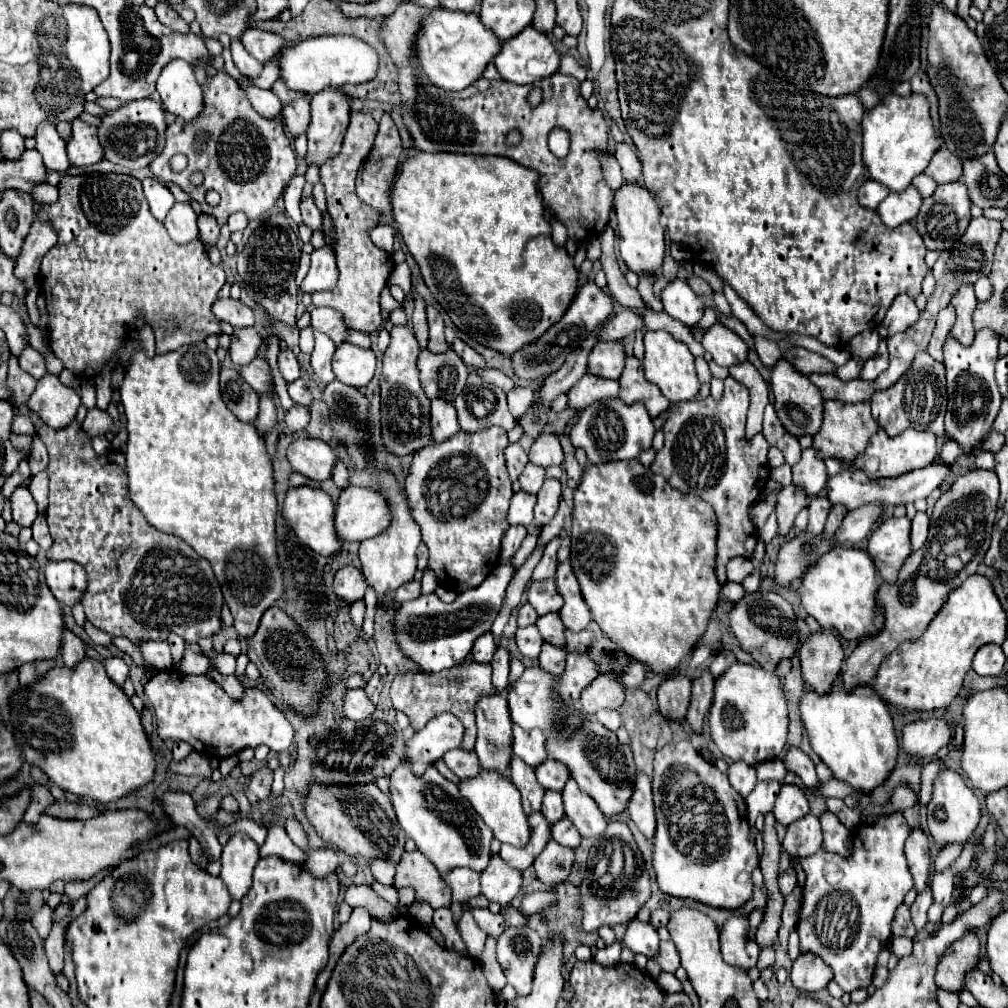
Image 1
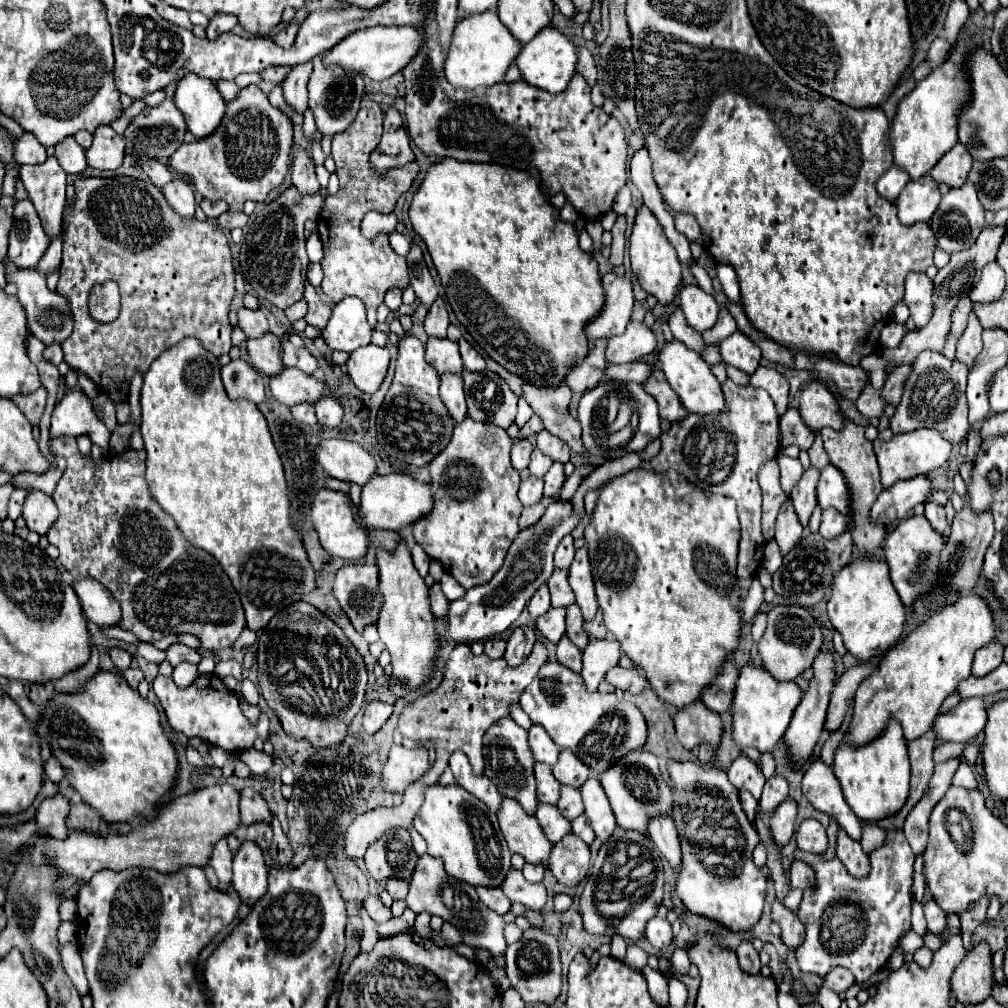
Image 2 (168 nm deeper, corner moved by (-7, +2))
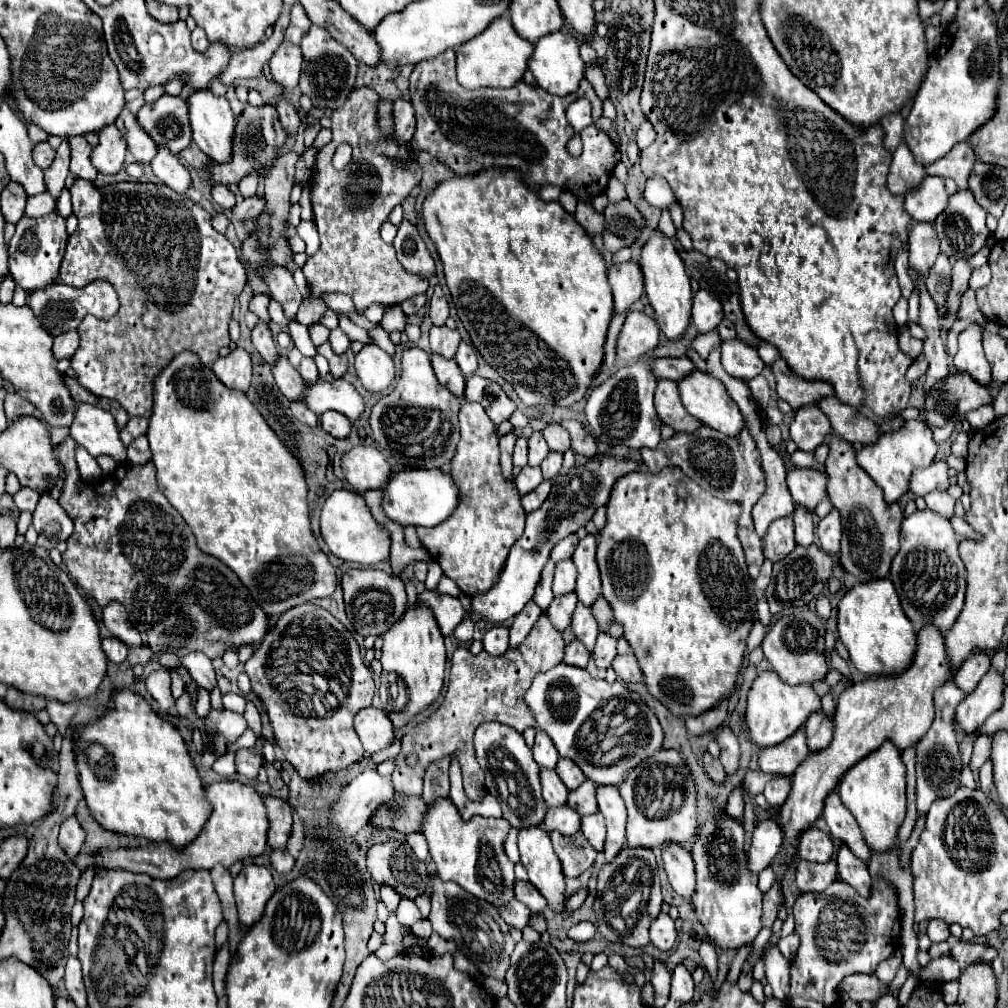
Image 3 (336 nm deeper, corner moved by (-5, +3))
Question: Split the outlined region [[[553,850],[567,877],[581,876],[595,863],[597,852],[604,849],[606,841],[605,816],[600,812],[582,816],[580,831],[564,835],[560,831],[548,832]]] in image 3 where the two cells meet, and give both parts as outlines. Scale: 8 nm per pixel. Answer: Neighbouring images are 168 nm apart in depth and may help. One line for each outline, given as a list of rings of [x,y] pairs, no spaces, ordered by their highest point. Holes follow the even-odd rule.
[[[597,812],[582,816],[580,831],[582,831],[582,834],[587,838],[587,842],[597,852],[604,849],[604,843],[606,841],[606,821],[604,815]]]
[[[560,831],[548,832],[553,850],[562,865],[563,874],[567,877],[581,876],[595,863],[597,850],[587,842],[582,831],[574,835],[564,835]]]

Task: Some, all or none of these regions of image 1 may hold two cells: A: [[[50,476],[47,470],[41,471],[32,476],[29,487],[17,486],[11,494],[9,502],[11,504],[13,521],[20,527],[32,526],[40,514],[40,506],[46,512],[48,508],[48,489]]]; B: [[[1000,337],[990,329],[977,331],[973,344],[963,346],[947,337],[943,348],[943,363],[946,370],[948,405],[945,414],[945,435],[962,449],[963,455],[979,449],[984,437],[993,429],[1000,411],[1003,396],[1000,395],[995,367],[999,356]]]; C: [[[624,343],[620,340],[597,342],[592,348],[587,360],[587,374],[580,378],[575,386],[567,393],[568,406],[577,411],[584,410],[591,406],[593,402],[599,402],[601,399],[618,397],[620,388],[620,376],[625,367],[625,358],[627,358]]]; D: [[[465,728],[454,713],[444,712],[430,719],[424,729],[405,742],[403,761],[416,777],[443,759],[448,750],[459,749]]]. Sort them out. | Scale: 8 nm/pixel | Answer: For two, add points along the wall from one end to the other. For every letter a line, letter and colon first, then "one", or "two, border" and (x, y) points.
A: two, border (28, 487), (27, 489), (36, 503), (35, 506), (39, 513)
B: one
C: two, border (587, 373), (603, 377), (618, 379)
D: one

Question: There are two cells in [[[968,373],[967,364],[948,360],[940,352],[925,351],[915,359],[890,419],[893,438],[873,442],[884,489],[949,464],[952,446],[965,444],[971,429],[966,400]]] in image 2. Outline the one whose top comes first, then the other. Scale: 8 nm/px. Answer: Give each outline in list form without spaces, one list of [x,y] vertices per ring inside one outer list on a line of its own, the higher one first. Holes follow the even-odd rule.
[[[925,351],[915,359],[902,390],[895,414],[890,419],[893,435],[929,428],[937,430],[952,446],[965,444],[971,429],[968,421],[966,386],[969,367],[957,359],[948,360],[940,352]]]
[[[922,428],[912,430],[904,434],[896,434],[890,440],[876,439],[874,451],[880,468],[880,479],[884,489],[887,489],[895,482],[908,480],[914,476],[927,475],[933,469],[949,464],[952,444],[941,437],[937,430]]]

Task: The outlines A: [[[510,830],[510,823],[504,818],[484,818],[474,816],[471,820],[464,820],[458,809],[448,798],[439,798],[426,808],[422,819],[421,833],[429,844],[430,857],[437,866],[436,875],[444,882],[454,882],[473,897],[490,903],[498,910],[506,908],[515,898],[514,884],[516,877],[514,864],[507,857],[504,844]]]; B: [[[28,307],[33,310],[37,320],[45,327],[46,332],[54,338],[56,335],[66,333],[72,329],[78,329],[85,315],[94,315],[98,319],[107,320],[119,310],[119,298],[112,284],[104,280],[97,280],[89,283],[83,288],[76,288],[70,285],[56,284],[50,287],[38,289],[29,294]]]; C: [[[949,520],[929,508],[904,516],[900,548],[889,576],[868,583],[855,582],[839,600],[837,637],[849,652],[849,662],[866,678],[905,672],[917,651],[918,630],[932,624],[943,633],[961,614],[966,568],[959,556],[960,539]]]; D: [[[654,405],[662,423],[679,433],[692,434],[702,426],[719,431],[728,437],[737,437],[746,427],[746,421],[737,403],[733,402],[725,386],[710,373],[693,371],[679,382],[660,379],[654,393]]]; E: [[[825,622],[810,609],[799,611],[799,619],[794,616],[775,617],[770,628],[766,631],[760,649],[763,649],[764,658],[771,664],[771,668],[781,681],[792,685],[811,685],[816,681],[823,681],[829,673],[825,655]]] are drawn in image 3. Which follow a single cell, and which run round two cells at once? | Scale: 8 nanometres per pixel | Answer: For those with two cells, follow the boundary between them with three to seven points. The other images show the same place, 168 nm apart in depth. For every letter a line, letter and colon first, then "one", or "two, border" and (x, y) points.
A: one
B: one
C: two, border (889, 576), (901, 609), (917, 630)
D: two, border (678, 382), (677, 388), (680, 401), (702, 425)
E: one

